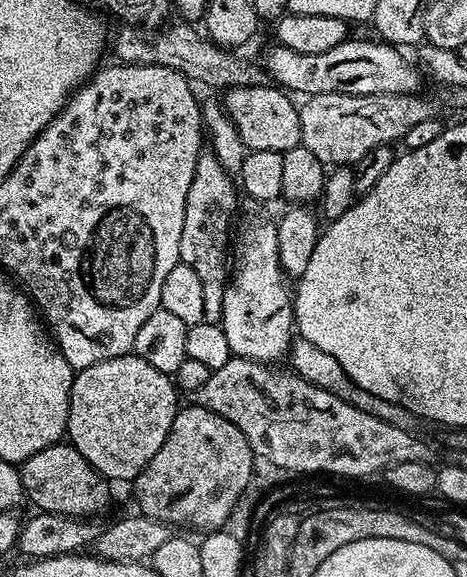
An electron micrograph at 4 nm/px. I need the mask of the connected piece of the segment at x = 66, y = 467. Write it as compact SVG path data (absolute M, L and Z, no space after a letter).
M56 444L49 448L41 448L41 452L29 456L22 462L21 473L26 501L28 503L31 501L35 505L34 509L44 514L63 514L66 518L87 520L95 516L91 514L101 513L111 498L111 490L107 487L110 486L108 479L104 478L98 470L94 470L89 460L85 460L85 456L81 456L81 452L77 452L70 444Z

